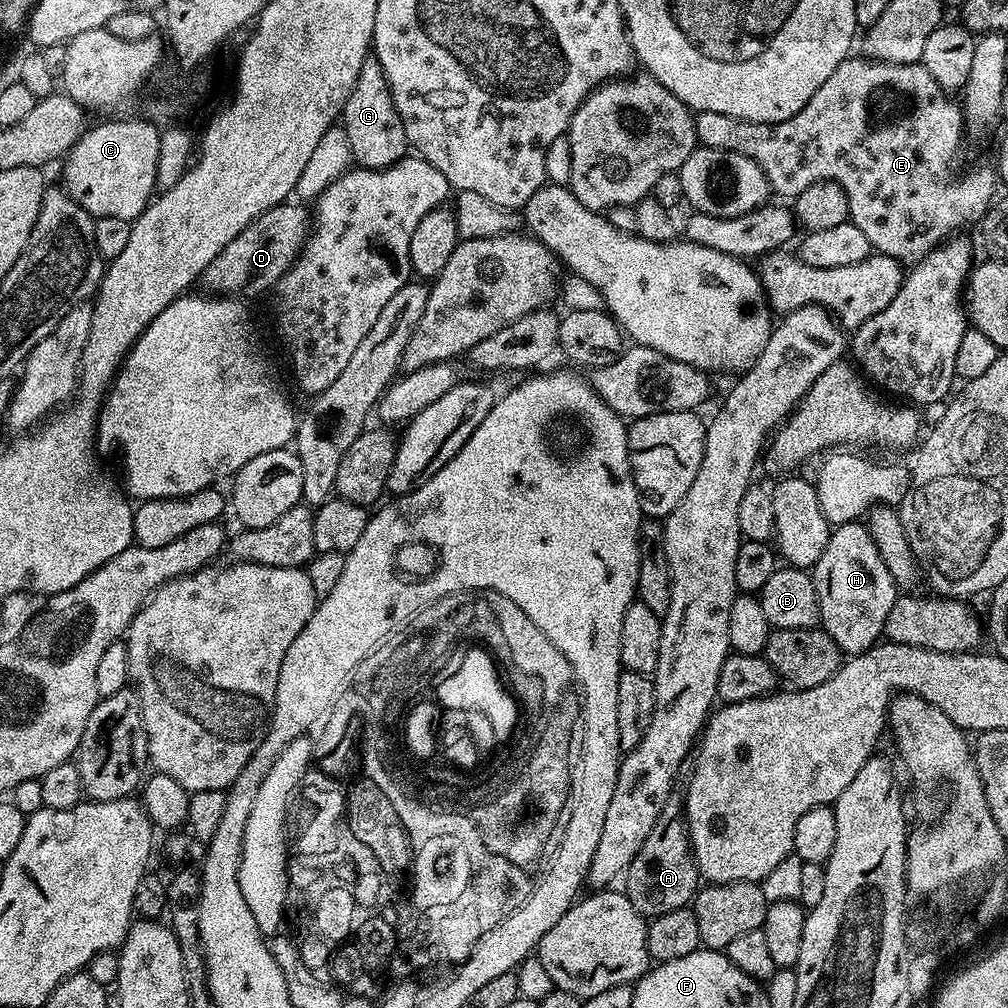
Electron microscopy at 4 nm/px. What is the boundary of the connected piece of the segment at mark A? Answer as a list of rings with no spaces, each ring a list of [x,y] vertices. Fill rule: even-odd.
[[[674,790],[670,798],[666,798],[666,806],[662,806],[658,822],[654,822],[650,834],[646,834],[642,850],[638,850],[634,862],[630,862],[622,880],[622,888],[634,910],[638,910],[645,918],[651,918],[670,914],[670,910],[689,907],[701,884],[700,868],[688,837],[688,822],[684,819],[684,798],[679,791]]]

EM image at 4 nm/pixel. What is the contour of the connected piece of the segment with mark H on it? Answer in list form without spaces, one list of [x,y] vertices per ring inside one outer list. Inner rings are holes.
[[[840,522],[837,528],[835,525],[810,575],[818,594],[819,627],[834,638],[841,653],[857,656],[874,647],[884,636],[886,614],[894,606],[898,589],[867,527],[860,522]]]

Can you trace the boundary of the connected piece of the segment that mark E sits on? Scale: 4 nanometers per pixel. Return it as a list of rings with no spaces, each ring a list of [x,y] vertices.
[[[849,58],[842,61],[838,70],[834,70],[834,74],[830,74],[830,78],[826,78],[826,82],[822,82],[822,86],[818,86],[818,90],[814,90],[814,98],[810,98],[810,102],[806,102],[806,106],[802,106],[802,110],[798,110],[798,114],[777,124],[759,124],[749,120],[739,120],[730,114],[714,114],[714,110],[695,113],[696,143],[701,148],[737,152],[750,158],[762,170],[762,174],[768,179],[769,189],[775,195],[777,192],[780,196],[795,198],[798,194],[802,194],[802,190],[806,190],[806,186],[814,186],[814,182],[823,180],[838,182],[838,186],[842,186],[842,190],[846,190],[851,224],[858,226],[858,230],[862,230],[862,234],[866,234],[866,238],[870,238],[870,246],[873,250],[881,256],[894,258],[899,264],[911,266],[917,264],[922,258],[926,258],[926,254],[930,254],[939,244],[968,230],[964,228],[970,227],[971,224],[972,227],[979,225],[989,208],[992,207],[994,197],[997,195],[998,172],[995,167],[987,168],[984,164],[978,165],[977,168],[968,168],[965,172],[959,172],[956,169],[956,159],[960,156],[960,139],[965,139],[966,136],[964,113],[961,105],[957,101],[955,104],[952,101],[955,99],[940,88],[938,82],[934,82],[934,78],[930,78],[930,74],[923,64],[887,64],[871,58],[859,59]]]

